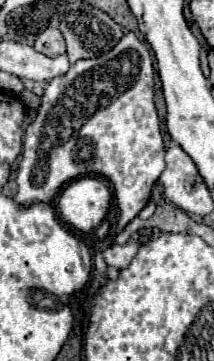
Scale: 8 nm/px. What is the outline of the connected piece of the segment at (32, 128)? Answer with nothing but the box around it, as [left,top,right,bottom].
[16,33,164,231]

